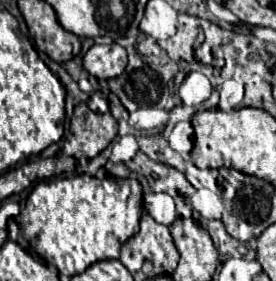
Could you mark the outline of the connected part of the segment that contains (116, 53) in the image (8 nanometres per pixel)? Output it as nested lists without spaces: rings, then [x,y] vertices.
[[[118,43],[112,45],[94,45],[84,55],[84,69],[96,79],[118,77],[126,67],[126,49]]]

